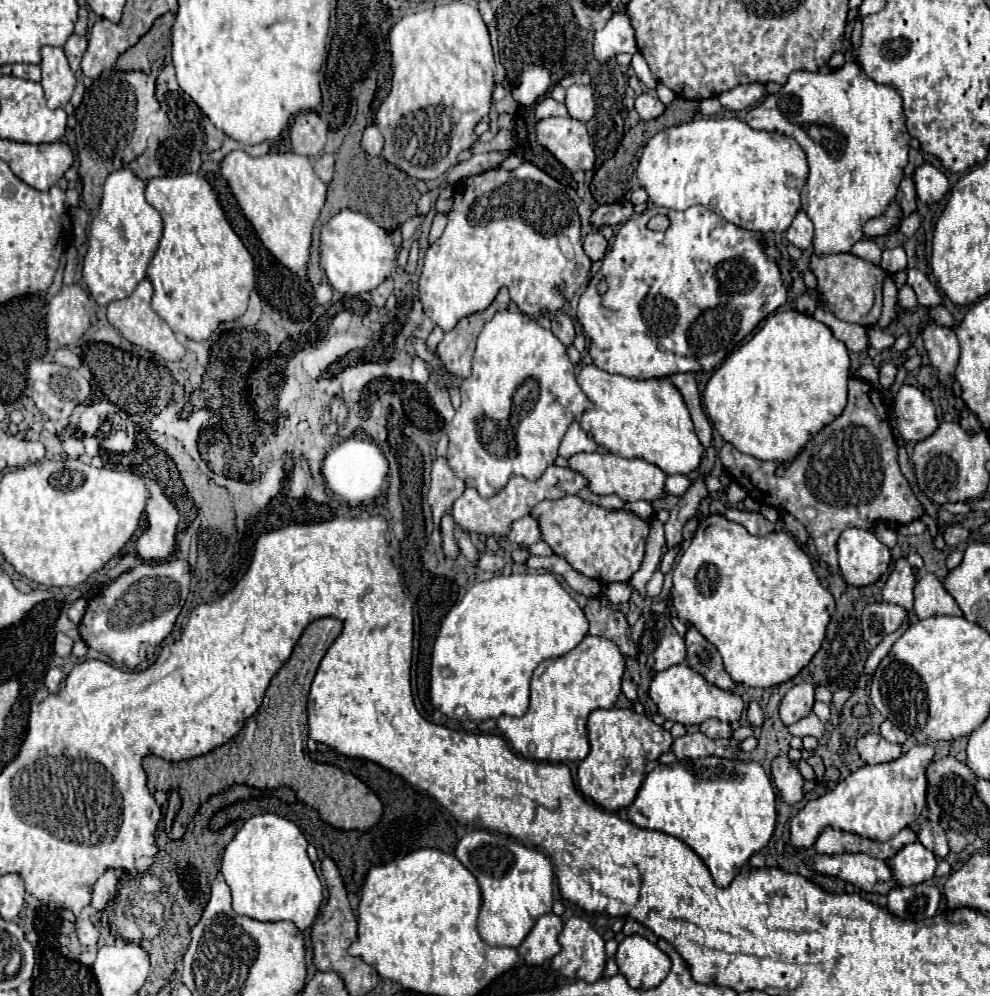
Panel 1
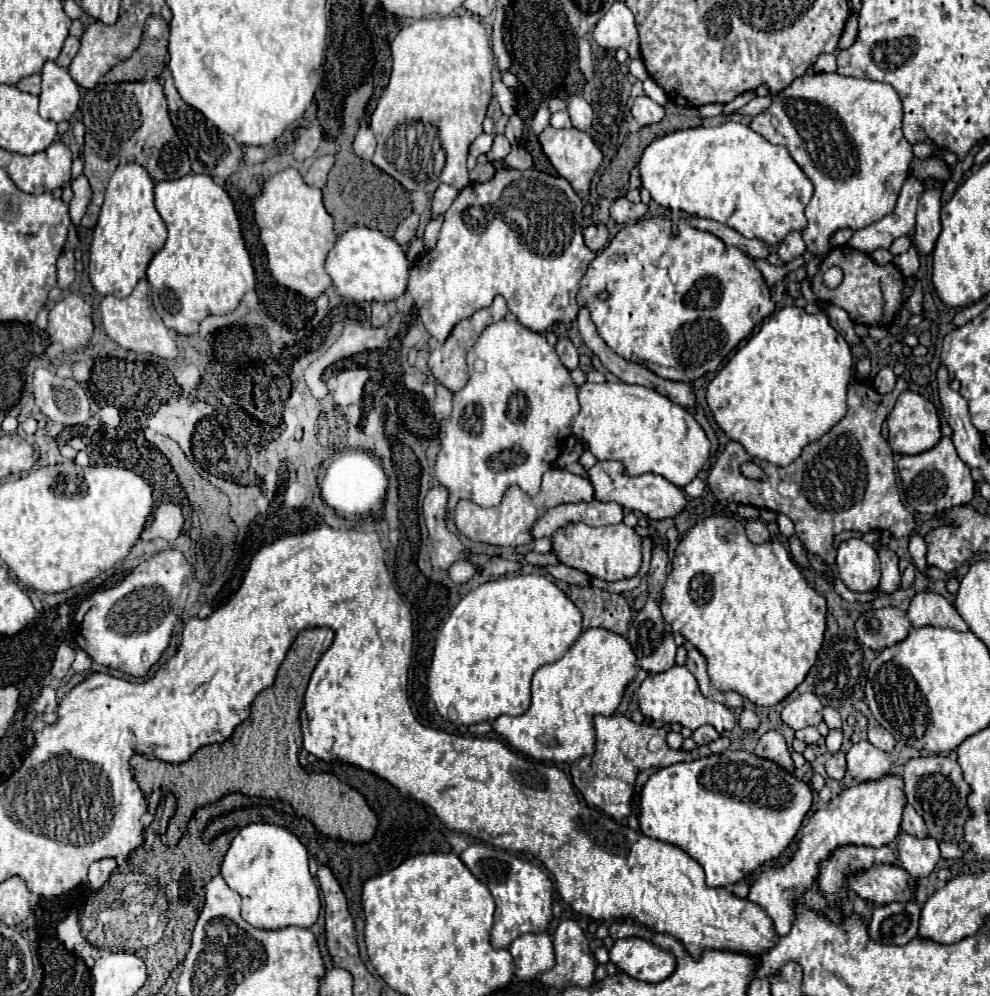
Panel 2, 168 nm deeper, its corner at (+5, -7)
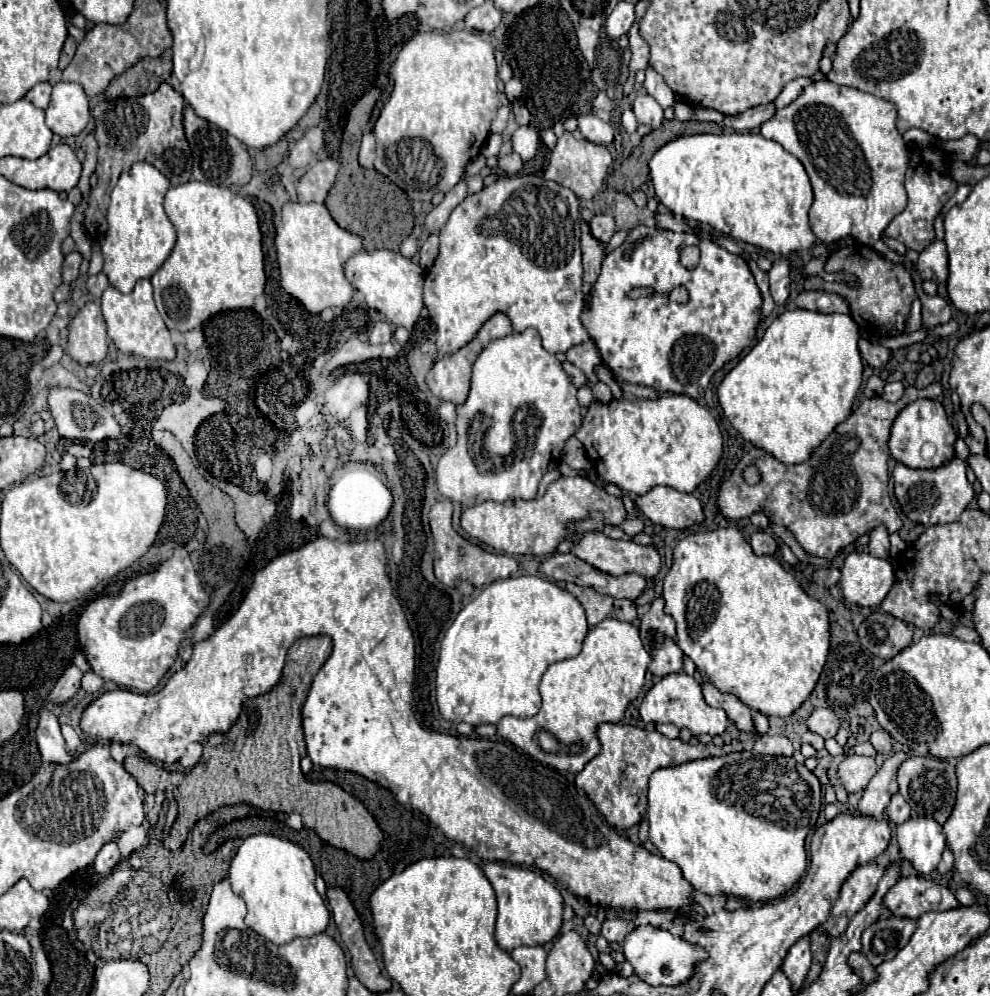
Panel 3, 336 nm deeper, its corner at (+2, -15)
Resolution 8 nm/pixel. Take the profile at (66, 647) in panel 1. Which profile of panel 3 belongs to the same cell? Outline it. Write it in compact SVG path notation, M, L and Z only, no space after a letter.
M71 664L71 666L61 674L61 678L55 682L55 686L53 686L51 694L49 694L51 702L63 704L63 702L67 702L71 696L75 696L75 692L79 690L81 676L83 676L83 672L81 672L75 664Z

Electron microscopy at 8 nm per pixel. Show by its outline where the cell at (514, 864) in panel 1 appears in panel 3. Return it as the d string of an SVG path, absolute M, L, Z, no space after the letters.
M487 862L481 866L481 870L497 894L499 914L495 940L499 948L511 952L519 946L541 946L557 936L563 922L563 898L551 882L547 882L539 872L503 862Z

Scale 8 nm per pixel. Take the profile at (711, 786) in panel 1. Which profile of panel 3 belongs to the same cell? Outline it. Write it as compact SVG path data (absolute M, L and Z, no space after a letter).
M735 752L659 768L649 778L649 840L663 858L679 864L687 882L703 894L723 892L747 900L773 900L785 894L805 872L805 838L821 808L819 780L793 758Z

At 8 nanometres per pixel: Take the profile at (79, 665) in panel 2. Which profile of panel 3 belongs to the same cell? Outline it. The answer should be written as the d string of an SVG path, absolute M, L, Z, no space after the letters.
M89 670L89 672L83 674L83 678L81 678L81 688L83 688L85 692L97 692L101 686L103 686L103 678L99 678L93 670Z

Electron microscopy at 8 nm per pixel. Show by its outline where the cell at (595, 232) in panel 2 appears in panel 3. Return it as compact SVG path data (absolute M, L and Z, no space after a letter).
M601 214L601 216L595 216L591 222L591 234L595 240L601 240L601 244L607 244L609 238L615 234L615 220L613 216L607 216L607 214Z

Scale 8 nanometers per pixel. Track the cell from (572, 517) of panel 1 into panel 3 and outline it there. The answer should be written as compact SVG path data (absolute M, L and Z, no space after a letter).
M587 532L577 544L573 544L571 554L575 554L577 558L585 560L593 568L597 568L609 576L623 576L623 574L635 572L639 576L653 578L661 568L659 554L653 546L641 546L641 544L629 542L629 540L613 540L613 538L605 536L603 532Z

